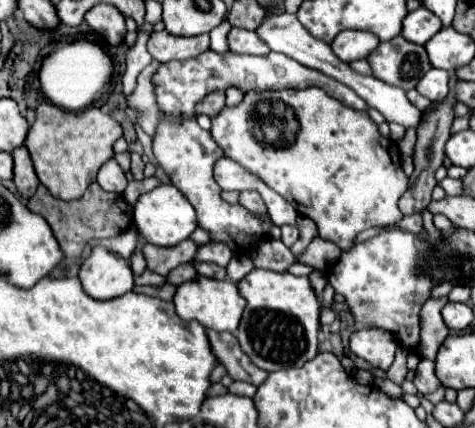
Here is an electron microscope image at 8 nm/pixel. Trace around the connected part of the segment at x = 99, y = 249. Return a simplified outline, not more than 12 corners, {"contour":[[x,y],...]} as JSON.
{"contour":[[103,246],[83,260],[79,280],[97,300],[133,288],[127,260]]}

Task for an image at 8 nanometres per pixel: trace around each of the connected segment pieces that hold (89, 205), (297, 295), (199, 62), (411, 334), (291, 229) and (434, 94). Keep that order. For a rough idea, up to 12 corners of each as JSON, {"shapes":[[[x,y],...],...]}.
{"shapes":[[[97,182],[81,200],[57,200],[41,184],[41,214],[67,258],[93,238],[129,228],[131,206]],[[251,270],[237,340],[273,372],[317,354],[307,276]],[[207,50],[153,74],[159,110],[193,120],[215,90],[323,88],[385,122],[349,86],[269,52]],[[417,234],[343,252],[329,284],[355,320],[419,346],[433,280]],[[281,226],[281,242],[293,246],[299,238],[297,226]],[[431,68],[417,92],[431,102],[449,94],[449,72]]]}

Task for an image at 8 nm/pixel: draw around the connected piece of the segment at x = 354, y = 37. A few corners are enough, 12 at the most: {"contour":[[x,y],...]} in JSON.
{"contour":[[343,30],[331,48],[345,60],[367,58],[379,38],[365,30]]}

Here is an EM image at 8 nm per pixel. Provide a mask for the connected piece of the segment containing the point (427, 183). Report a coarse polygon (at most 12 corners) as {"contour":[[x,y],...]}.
{"contour":[[453,94],[417,128],[403,214],[429,206],[453,122]]}

